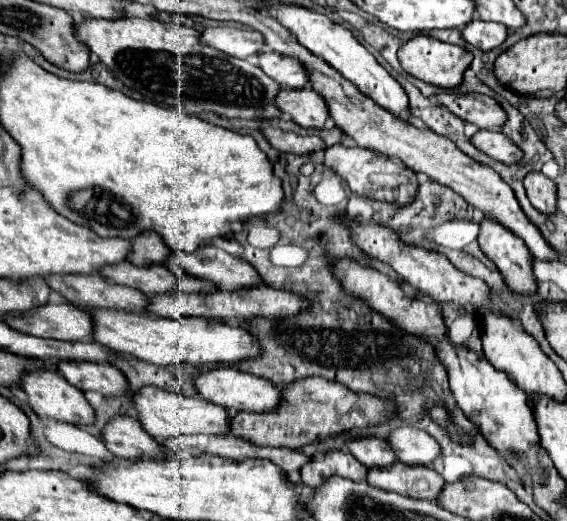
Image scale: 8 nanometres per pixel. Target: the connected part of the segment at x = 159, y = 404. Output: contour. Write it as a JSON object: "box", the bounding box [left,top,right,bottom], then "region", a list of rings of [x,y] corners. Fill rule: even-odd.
{"box":[133,386,233,440],"region":[[[147,386],[135,394],[133,402],[143,428],[155,440],[169,440],[181,434],[229,434],[231,432],[231,422],[233,422],[231,414],[223,406],[215,406],[197,396],[189,398],[183,394]]]}

